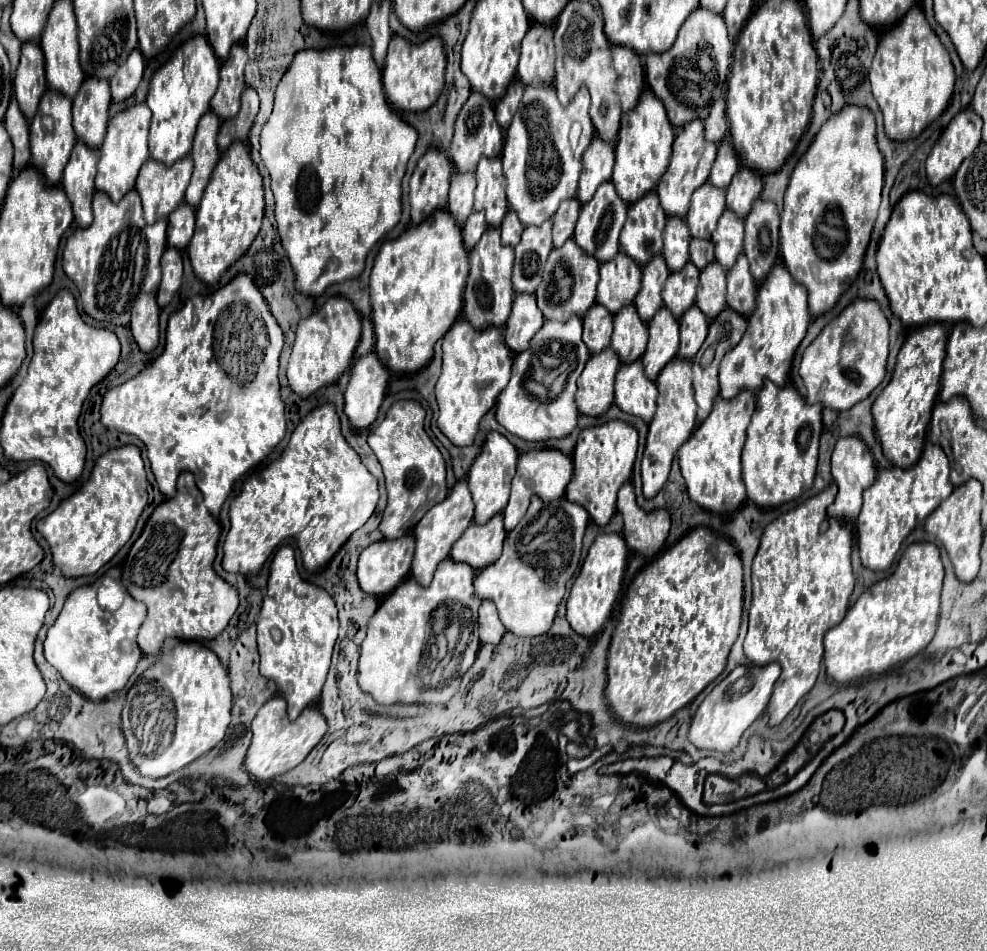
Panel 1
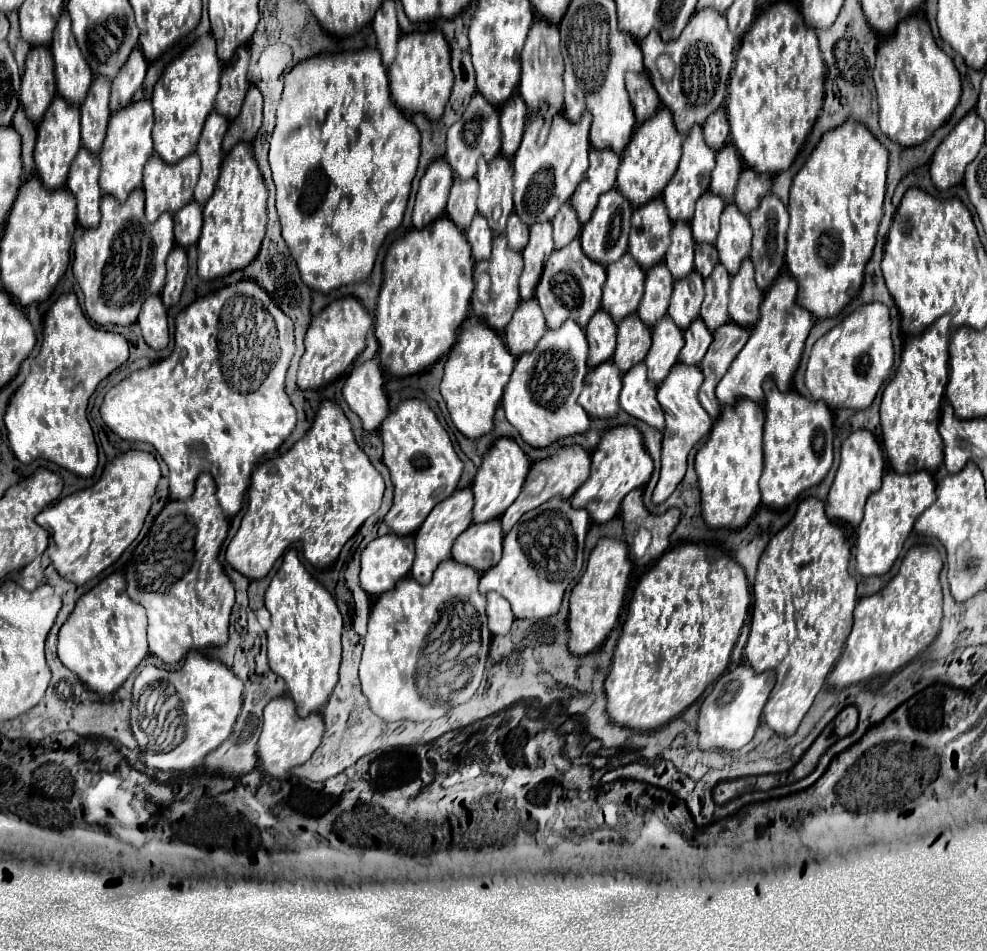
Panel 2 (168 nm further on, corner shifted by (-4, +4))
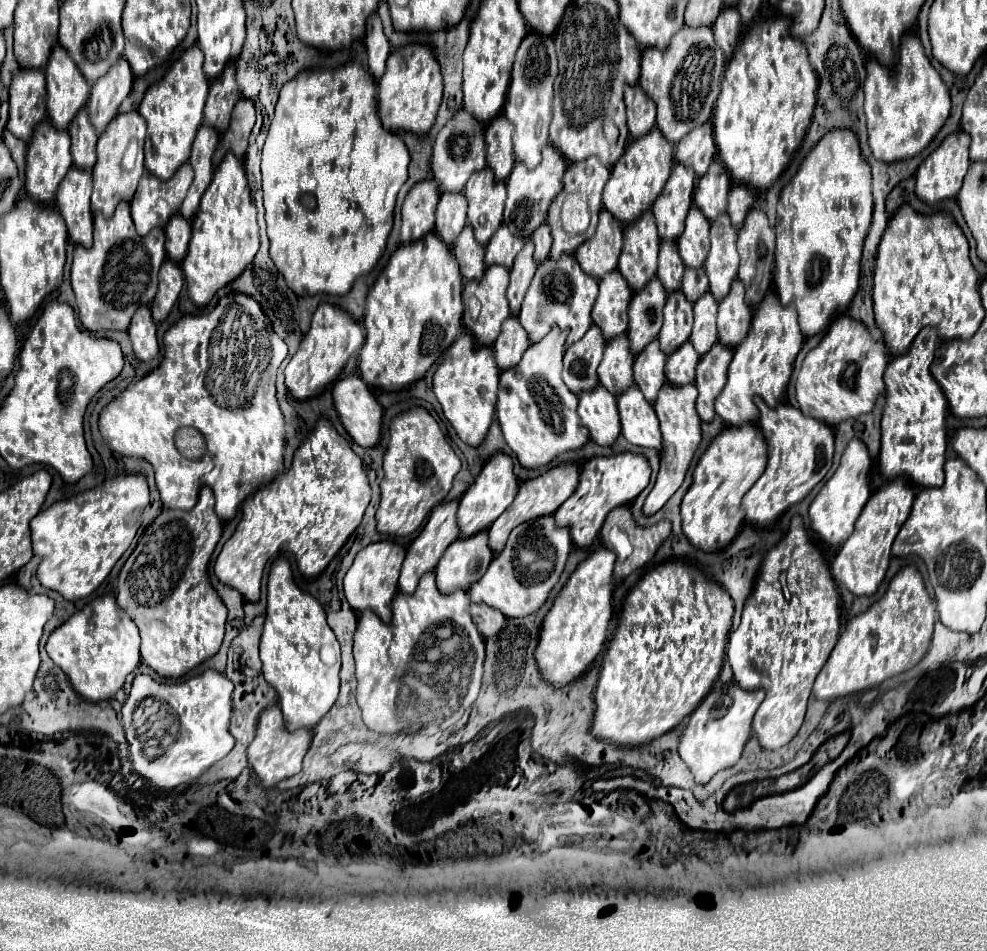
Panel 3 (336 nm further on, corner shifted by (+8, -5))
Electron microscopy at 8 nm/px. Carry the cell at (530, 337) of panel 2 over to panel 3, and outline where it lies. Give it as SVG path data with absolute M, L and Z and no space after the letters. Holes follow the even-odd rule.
M510 316L502 324L502 332L494 342L494 356L498 370L508 370L516 366L524 354L524 350L530 346L526 330L520 326L516 316Z

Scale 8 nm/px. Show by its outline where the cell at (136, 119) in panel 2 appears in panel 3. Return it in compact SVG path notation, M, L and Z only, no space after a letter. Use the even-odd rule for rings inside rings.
M138 112L118 114L108 130L100 134L96 154L98 162L92 170L94 176L94 192L92 192L92 210L102 212L110 218L118 206L118 202L130 202L138 188L138 182L144 174L144 144L146 138L146 122Z

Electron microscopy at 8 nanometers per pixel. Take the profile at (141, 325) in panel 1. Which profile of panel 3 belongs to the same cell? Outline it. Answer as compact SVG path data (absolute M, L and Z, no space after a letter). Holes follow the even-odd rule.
M140 306L140 310L136 310L132 324L128 328L128 334L130 334L132 346L134 346L134 354L140 360L152 360L158 356L156 324L152 322L148 306Z

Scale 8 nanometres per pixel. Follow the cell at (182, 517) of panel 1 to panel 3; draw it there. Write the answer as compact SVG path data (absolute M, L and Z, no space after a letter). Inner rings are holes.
M204 486L192 510L164 508L120 570L116 586L118 606L140 630L142 662L164 678L184 676L214 656L222 644L226 606L212 584L208 588L208 554L212 558L220 536L222 522L214 512L214 494Z

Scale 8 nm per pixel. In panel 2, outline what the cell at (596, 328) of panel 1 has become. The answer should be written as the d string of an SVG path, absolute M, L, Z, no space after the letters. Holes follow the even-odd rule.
M598 309L590 323L586 325L586 339L590 345L588 365L600 365L614 355L616 347L616 323L604 309Z

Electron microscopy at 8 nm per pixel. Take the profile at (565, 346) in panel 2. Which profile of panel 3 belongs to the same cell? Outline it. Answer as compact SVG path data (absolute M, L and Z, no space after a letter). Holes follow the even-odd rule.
M554 330L538 344L532 344L518 366L500 374L496 416L506 444L518 456L520 466L528 470L546 466L558 454L578 450L590 440L588 428L582 426L578 416L578 396L562 380L564 338L562 330Z

